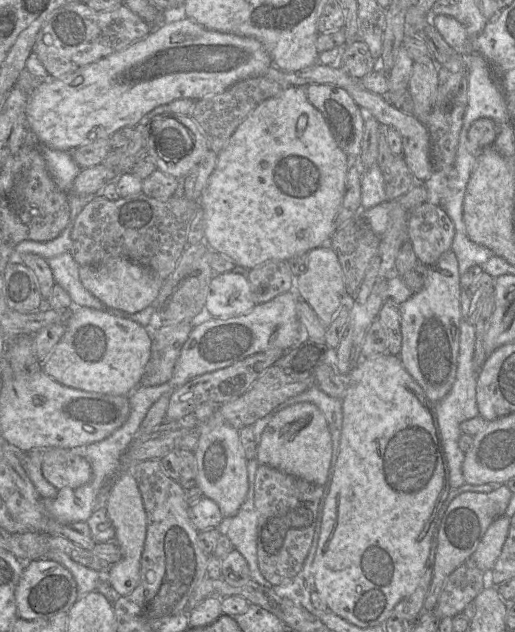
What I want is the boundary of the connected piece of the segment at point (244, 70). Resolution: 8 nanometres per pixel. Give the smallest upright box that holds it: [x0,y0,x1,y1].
[27,17,274,151]

